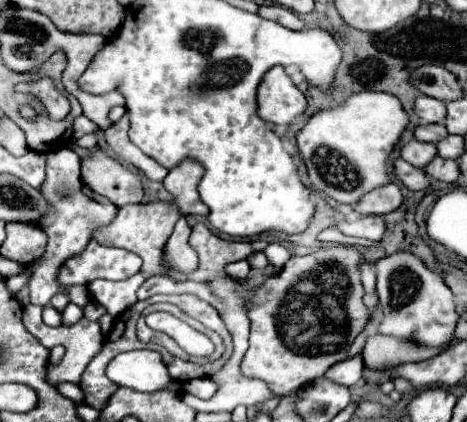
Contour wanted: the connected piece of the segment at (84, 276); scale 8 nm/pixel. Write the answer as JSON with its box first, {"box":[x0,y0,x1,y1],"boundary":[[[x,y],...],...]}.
{"box":[59,239,141,285],"boundary":[[[95,239],[89,241],[79,257],[71,257],[59,271],[61,285],[89,285],[95,279],[127,279],[137,273],[141,259],[125,249],[103,247]]]}

